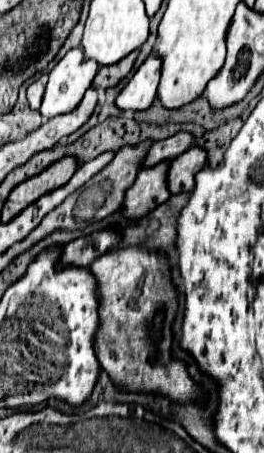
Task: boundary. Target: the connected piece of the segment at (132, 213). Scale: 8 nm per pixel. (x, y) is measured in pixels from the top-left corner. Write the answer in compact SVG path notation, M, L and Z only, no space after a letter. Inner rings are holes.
M169 162L157 164L157 168L143 168L135 184L125 192L123 216L127 220L141 220L159 204L163 204L171 194L165 184L165 170Z

